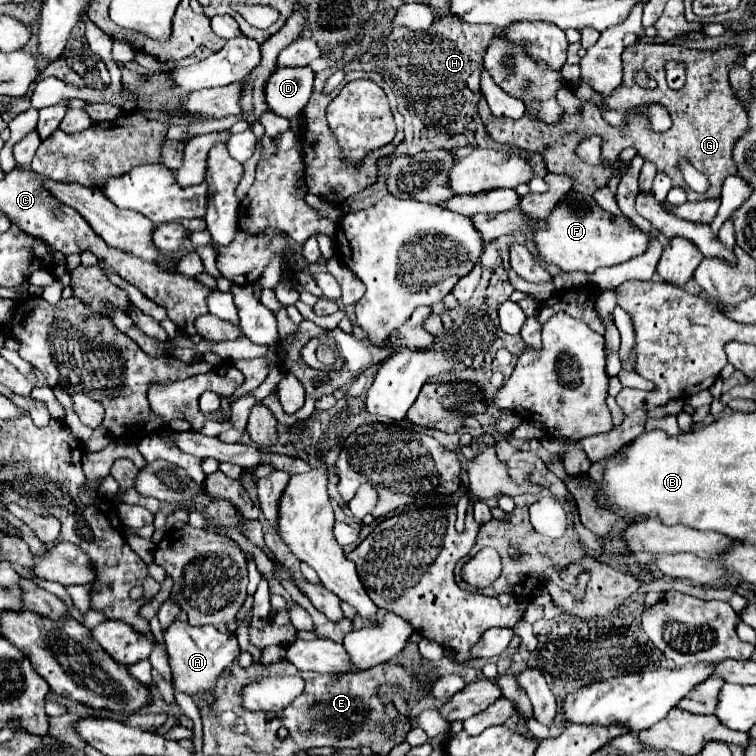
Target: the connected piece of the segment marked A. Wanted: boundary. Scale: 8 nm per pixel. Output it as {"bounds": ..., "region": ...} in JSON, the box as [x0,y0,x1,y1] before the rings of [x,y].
{"bounds":[164,621,240,707],"region":[[[172,621],[164,631],[164,641],[168,647],[168,663],[172,669],[172,683],[178,691],[200,697],[208,707],[214,703],[214,687],[220,673],[240,655],[240,647],[234,635],[222,635],[214,627],[192,627],[186,621]]]}

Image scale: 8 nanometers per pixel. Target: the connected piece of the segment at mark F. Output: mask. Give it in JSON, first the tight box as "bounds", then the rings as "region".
{"bounds":[534,191,652,273],"region":[[[576,191],[568,193],[558,203],[546,223],[546,229],[534,233],[534,243],[546,263],[556,265],[560,271],[594,273],[598,267],[612,267],[646,253],[652,241],[652,233],[630,225],[624,217],[600,209],[592,197],[582,197]]]}

